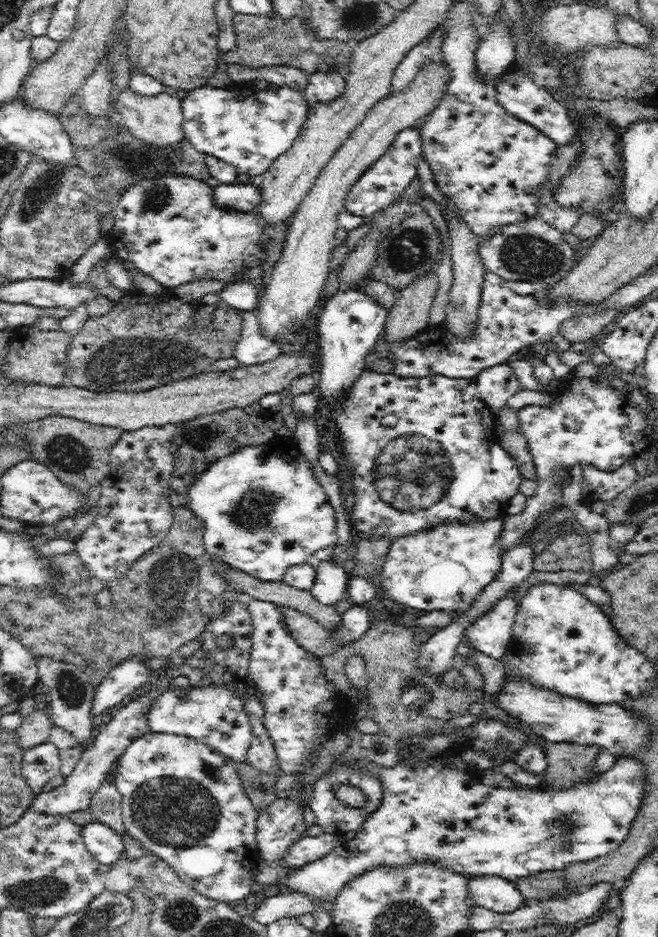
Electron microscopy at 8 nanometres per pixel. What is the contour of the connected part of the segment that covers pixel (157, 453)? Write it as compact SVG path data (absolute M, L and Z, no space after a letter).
M164 427L125 431L109 452L109 475L101 482L94 522L74 540L78 556L100 581L118 581L142 554L156 547L173 524L170 478L174 459Z

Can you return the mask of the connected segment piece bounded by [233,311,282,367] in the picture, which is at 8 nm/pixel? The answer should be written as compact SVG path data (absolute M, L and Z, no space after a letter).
M240 311L242 313L244 333L236 344L234 356L240 365L256 366L275 360L282 352L274 340L260 335L257 313Z

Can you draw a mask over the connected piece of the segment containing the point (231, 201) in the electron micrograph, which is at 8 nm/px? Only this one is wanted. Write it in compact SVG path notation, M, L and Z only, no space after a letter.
M257 181L252 183L221 183L213 188L213 197L218 206L250 212L260 204L261 192L259 192Z

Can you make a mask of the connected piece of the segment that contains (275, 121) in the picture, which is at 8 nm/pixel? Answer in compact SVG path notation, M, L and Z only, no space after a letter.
M234 83L227 88L199 86L181 100L184 138L201 153L234 165L240 174L259 179L284 154L306 122L309 104L304 91L285 84L258 90L253 83Z

